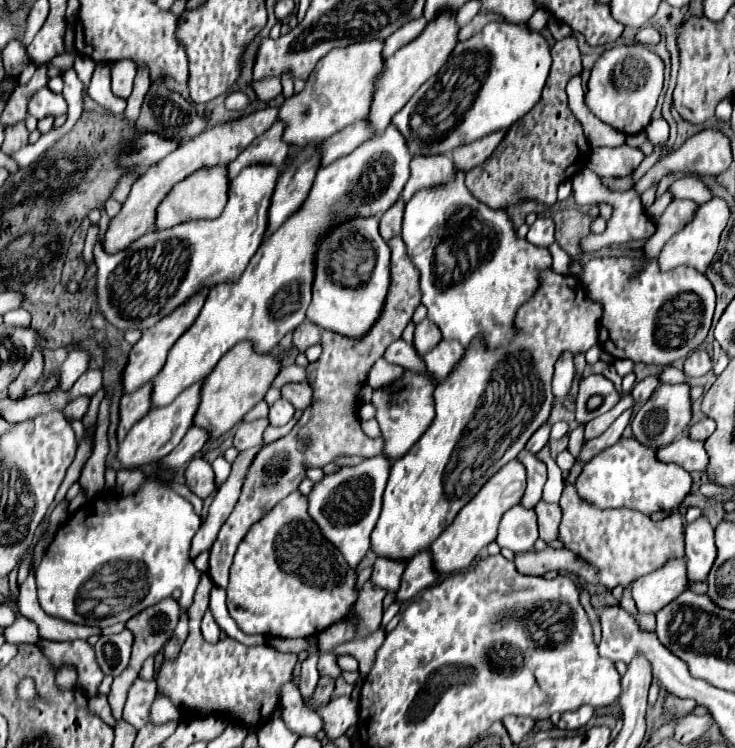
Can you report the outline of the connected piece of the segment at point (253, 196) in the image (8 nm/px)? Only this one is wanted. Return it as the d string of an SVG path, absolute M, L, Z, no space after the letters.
M252 164L244 168L230 184L230 198L216 220L192 220L178 224L168 230L148 232L136 242L132 242L126 250L116 254L106 254L102 250L99 239L94 246L94 262L98 266L98 304L108 322L112 322L120 330L148 330L160 318L168 316L174 308L184 304L192 294L202 290L204 286L214 288L220 282L238 280L250 258L258 250L264 232L268 228L268 206L278 180L280 168L266 164Z

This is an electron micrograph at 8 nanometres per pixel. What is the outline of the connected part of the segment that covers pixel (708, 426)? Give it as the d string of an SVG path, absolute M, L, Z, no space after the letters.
M704 418L702 422L690 426L690 438L692 440L706 440L716 430L716 422L710 418Z

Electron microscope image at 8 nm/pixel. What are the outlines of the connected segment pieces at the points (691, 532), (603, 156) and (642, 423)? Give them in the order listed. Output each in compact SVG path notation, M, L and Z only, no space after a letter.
M702 516L686 526L686 562L688 578L692 582L706 582L708 572L716 560L714 528Z
M628 144L618 148L592 148L586 166L600 178L624 178L640 166L642 158L642 152Z
M660 384L656 388L656 394L652 394L652 398L638 410L638 414L632 418L630 426L634 432L634 438L642 444L648 446L652 450L664 448L668 444L672 444L674 440L678 440L690 426L690 386L686 384Z

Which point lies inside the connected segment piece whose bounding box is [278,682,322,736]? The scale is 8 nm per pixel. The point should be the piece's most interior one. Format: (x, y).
(299, 718)

